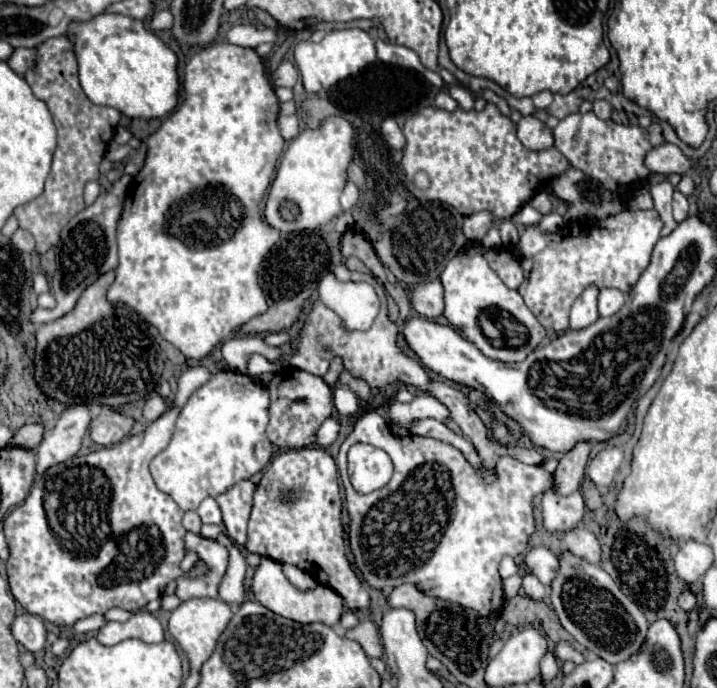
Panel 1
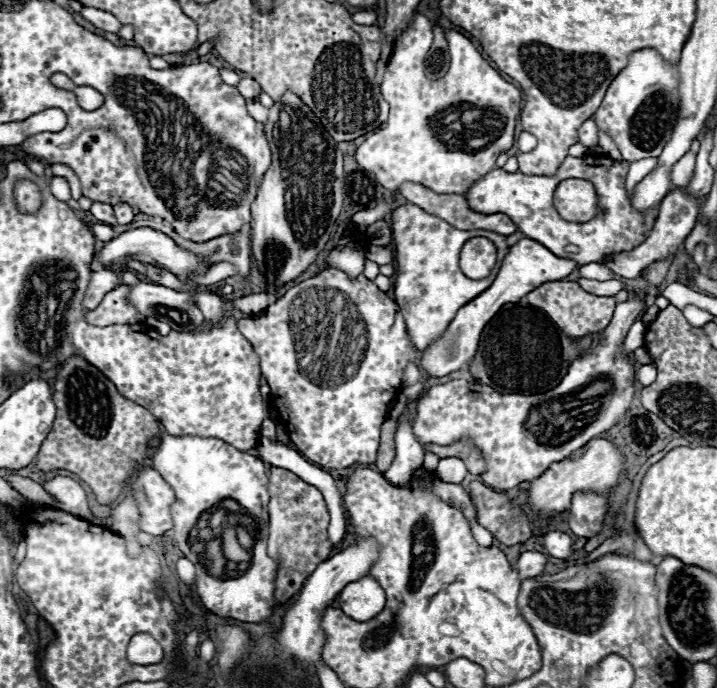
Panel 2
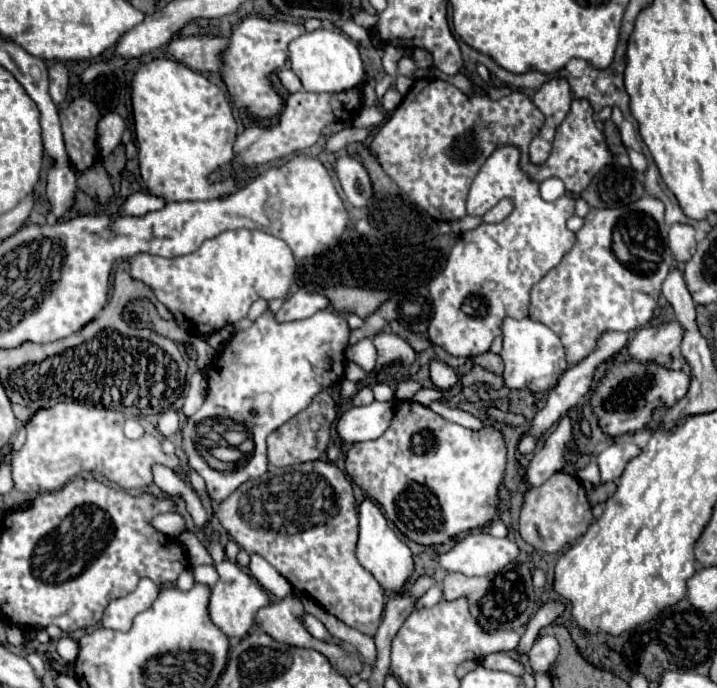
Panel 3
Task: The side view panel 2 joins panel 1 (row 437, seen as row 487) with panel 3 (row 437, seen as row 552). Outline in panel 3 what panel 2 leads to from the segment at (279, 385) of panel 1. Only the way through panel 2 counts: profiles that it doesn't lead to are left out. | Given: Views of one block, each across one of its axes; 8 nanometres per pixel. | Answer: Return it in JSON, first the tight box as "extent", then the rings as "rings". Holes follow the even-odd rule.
{"extent":[268,392,336,466],"rings":[[[328,392],[316,394],[308,408],[304,408],[296,418],[288,420],[276,432],[268,436],[268,462],[274,466],[290,466],[308,460],[320,460],[328,448],[330,428],[336,422],[336,404]]]}

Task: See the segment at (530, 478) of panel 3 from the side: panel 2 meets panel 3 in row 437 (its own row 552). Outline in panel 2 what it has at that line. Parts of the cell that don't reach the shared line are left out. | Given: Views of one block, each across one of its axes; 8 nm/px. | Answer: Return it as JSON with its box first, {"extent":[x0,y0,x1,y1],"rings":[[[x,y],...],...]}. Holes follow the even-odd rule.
{"extent":[544,530,572,558],"rings":[[[558,530],[548,532],[544,536],[544,548],[554,558],[568,558],[572,554],[572,538],[564,532],[558,532]]]}

